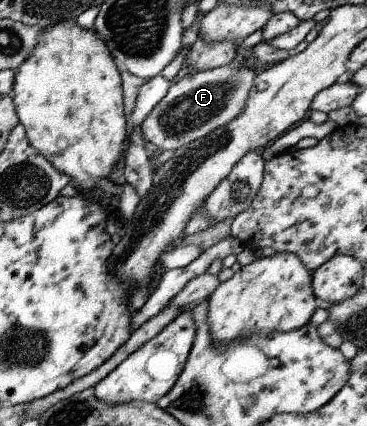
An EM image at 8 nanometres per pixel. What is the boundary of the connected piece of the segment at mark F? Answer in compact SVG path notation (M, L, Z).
M228 64L210 70L187 74L175 83L170 83L163 97L152 107L146 118L139 123L144 141L152 142L156 148L175 151L177 148L206 136L220 128L242 112L245 100L256 73L249 67L232 67Z

